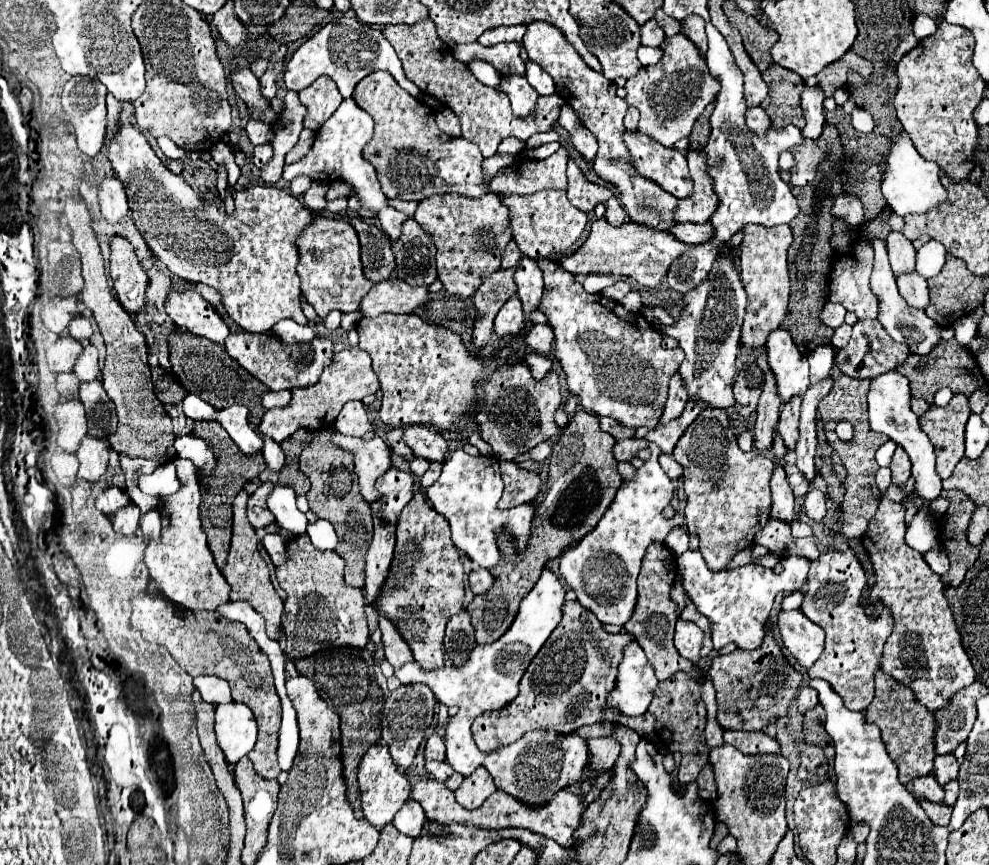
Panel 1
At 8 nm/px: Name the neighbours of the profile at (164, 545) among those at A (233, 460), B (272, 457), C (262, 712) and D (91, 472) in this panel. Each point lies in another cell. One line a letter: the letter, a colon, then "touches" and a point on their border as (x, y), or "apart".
A: touches (201, 526)
B: apart
C: touches (182, 605)
D: apart

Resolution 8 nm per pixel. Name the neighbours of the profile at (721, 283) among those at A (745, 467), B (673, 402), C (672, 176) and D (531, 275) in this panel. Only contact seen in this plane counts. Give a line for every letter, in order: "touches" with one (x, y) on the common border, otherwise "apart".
A: touches (716, 407)
B: touches (683, 384)
C: apart
D: apart

